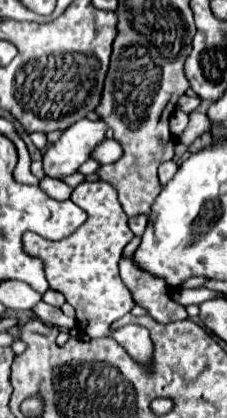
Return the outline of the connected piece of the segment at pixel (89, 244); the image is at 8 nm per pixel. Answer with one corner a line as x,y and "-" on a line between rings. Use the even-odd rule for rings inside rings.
84,181
73,190
71,200
86,209
88,221
76,233
60,241
50,241
26,231
22,237
24,251
44,263
44,273
50,289
60,291
76,309
76,323
81,332
91,339
114,337
134,359
140,359
140,363
148,363
148,357
152,355
152,341
144,327
126,325
120,329
111,329
116,319
130,313
136,305
130,289
118,275
118,261
125,246
134,237
128,227
128,217
118,203
118,191
106,181
-
62,281
66,281
68,287
60,287

